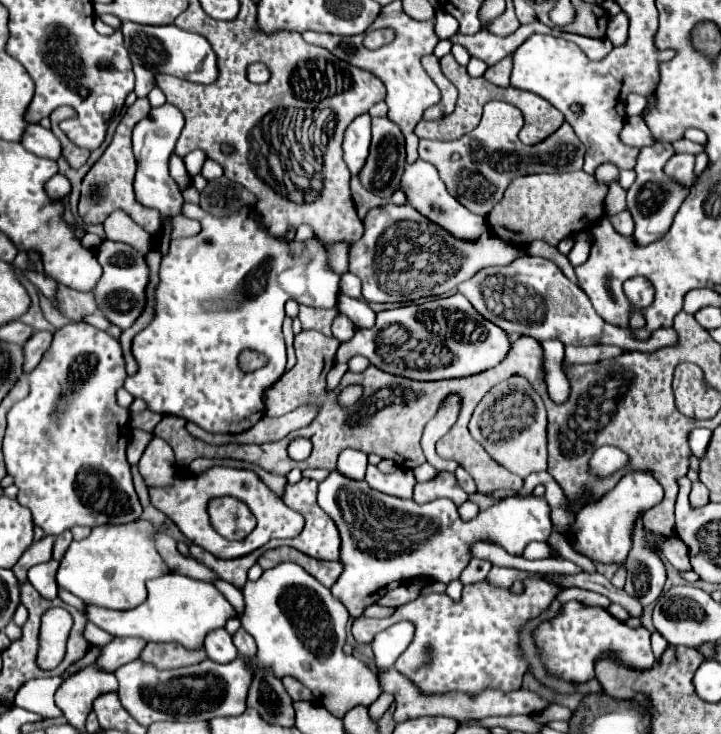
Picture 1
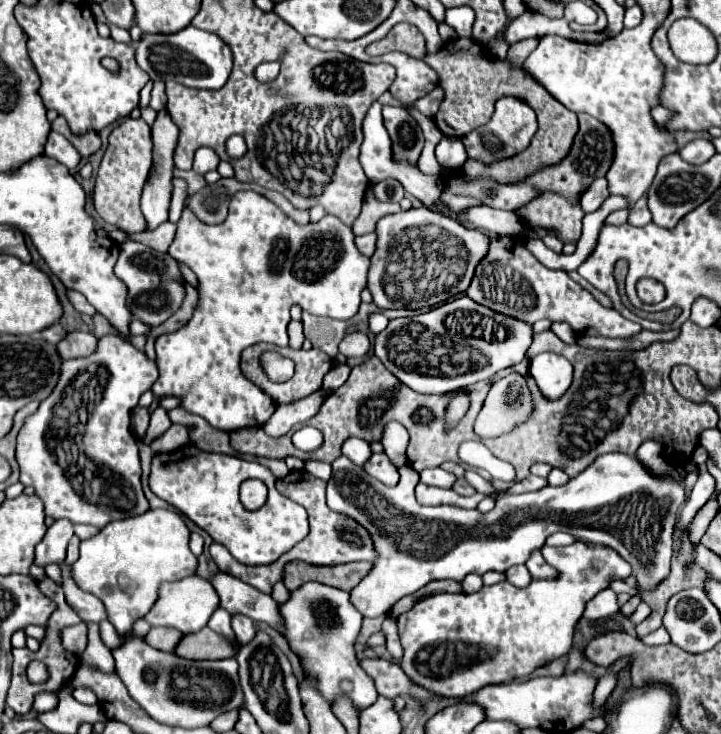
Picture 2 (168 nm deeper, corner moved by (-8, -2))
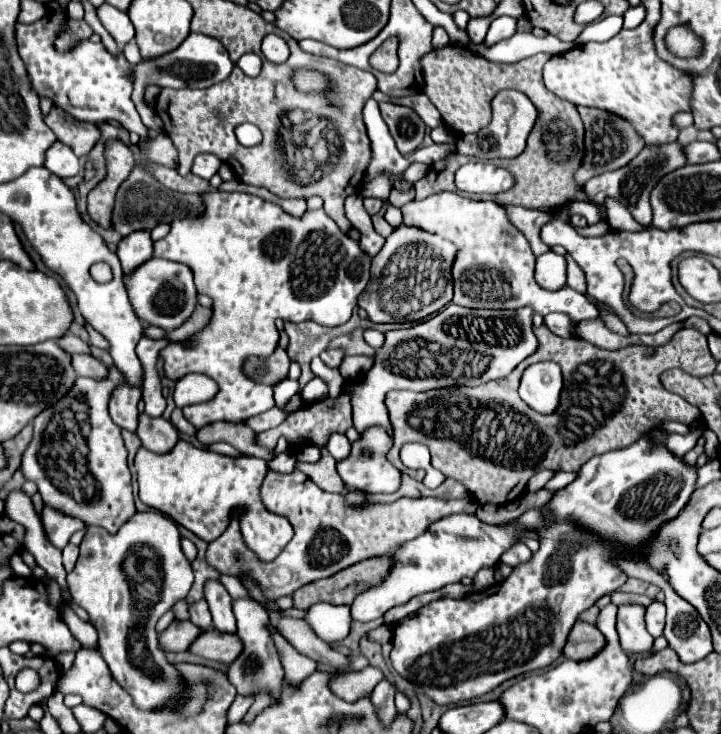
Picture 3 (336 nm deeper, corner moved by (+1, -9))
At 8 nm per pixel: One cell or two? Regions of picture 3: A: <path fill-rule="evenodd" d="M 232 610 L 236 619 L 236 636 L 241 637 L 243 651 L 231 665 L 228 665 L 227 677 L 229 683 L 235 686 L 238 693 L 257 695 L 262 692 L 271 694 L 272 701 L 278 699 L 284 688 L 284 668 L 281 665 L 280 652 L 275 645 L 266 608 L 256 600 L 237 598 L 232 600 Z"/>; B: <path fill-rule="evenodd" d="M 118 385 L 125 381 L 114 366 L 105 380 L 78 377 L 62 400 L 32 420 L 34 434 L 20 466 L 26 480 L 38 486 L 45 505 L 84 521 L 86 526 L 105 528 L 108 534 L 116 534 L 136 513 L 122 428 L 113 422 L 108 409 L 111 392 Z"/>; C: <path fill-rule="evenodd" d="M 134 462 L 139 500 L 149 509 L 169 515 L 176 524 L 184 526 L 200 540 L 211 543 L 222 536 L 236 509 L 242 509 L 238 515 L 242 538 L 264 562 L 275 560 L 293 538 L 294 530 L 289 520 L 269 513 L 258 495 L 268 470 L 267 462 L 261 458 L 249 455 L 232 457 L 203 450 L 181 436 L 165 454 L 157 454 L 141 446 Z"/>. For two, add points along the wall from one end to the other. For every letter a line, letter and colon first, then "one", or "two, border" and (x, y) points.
A: one
B: one
C: one

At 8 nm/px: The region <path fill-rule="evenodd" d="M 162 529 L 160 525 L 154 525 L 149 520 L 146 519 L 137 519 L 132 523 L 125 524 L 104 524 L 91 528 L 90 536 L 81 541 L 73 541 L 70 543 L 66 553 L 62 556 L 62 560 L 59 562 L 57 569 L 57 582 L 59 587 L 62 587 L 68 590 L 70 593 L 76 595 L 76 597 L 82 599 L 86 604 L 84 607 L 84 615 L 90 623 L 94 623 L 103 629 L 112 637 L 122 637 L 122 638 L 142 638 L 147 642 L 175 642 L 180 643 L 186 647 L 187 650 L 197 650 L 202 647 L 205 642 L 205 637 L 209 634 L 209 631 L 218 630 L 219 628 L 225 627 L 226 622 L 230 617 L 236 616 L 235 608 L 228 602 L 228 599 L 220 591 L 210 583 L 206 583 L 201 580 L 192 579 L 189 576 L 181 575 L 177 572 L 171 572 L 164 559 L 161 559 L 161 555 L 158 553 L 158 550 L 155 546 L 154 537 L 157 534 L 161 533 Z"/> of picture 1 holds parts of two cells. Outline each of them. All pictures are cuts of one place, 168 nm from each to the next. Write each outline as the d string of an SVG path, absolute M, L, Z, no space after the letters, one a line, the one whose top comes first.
M140 518L132 523L104 524L91 528L89 537L81 539L81 541L72 540L66 553L62 556L56 575L59 587L73 593L85 604L116 611L133 609L133 607L142 604L147 597L147 580L171 572L155 546L154 537L161 531L160 525L154 525L149 520Z
M166 572L146 582L147 597L133 609L116 611L86 604L84 615L112 637L142 638L147 642L175 642L187 650L202 647L209 631L225 627L230 617L236 616L228 599L210 583L192 579L177 572Z

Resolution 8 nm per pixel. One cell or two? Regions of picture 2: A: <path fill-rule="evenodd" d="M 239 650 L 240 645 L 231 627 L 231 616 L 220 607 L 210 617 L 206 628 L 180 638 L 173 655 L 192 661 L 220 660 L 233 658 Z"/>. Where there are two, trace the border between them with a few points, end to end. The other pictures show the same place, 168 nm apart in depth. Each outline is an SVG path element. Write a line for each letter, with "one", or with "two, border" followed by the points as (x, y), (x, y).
A: two, border (206, 626), (226, 639), (233, 646), (235, 652)

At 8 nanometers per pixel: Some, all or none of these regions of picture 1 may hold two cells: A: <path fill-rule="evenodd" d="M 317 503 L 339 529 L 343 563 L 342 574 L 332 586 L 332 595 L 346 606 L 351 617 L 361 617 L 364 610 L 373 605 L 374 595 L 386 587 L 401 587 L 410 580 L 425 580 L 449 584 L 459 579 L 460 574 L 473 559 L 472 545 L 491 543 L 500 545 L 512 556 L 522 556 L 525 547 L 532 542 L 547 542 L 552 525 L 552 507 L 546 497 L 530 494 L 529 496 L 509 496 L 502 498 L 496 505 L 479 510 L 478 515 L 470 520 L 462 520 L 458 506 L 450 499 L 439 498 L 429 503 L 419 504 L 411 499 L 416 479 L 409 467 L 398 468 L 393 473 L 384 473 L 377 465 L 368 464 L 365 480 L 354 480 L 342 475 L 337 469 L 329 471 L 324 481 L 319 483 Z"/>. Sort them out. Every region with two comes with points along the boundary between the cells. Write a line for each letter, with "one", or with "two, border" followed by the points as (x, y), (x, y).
A: two, border (365, 479), (372, 488), (381, 492), (410, 498)

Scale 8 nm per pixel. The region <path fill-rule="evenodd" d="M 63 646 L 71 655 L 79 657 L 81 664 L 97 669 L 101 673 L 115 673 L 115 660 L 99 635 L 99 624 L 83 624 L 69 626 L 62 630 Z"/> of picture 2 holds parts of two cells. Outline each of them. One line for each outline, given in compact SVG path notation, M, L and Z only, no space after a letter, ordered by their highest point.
M83 622L78 625L69 626L69 628L64 628L62 630L62 641L63 646L66 650L71 653L71 655L76 655L79 657L86 650L88 643L88 627L87 624Z
M87 624L88 643L86 650L79 655L79 662L97 669L101 673L115 673L115 660L106 644L102 643L99 635L99 624Z

